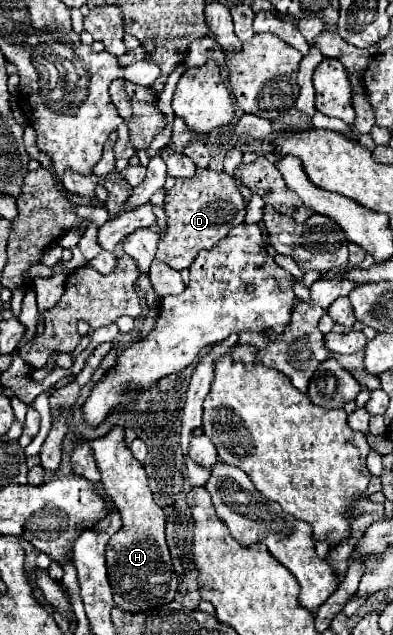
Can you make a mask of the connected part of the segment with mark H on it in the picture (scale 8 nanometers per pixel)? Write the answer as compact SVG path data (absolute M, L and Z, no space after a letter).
M116 425L104 437L88 441L100 469L100 481L106 493L116 503L122 515L122 527L108 541L108 579L114 591L114 601L124 611L148 611L174 599L176 573L172 569L170 551L164 539L164 511L156 505L148 487L144 465L138 463L126 443L124 427Z

